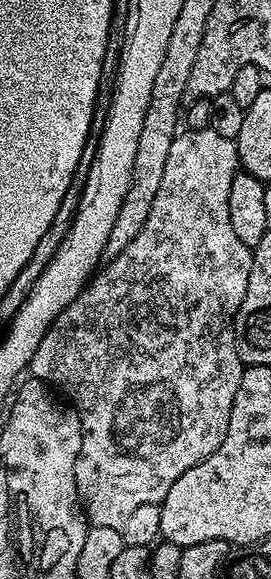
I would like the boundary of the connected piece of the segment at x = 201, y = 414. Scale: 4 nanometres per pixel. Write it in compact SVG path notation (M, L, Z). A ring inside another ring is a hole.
M210 128L179 132L168 150L168 159L164 162L164 179L160 183L160 191L156 191L152 211L148 211L148 223L144 223L140 235L136 235L136 239L132 239L132 243L124 247L120 256L106 261L95 272L75 301L67 301L64 311L60 311L60 315L48 327L44 339L40 339L36 355L32 355L29 376L49 382L69 402L82 424L82 453L76 459L74 470L78 500L90 525L122 530L132 511L138 510L144 503L161 505L168 495L168 487L172 487L172 483L176 483L176 479L180 479L184 471L196 467L208 455L212 455L212 451L220 447L228 431L236 387L240 387L244 368L238 357L238 344L234 341L234 317L248 291L248 275L252 271L254 258L253 252L244 247L240 239L236 239L232 232L232 222L228 220L228 195L232 191L232 179L239 171L238 146L232 139L216 135L216 131Z

